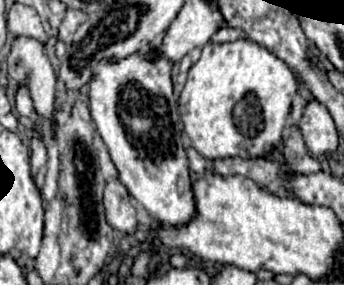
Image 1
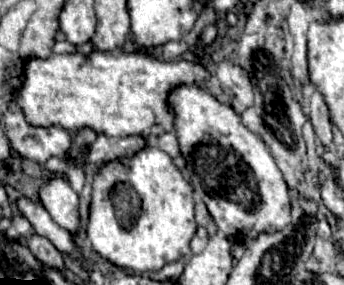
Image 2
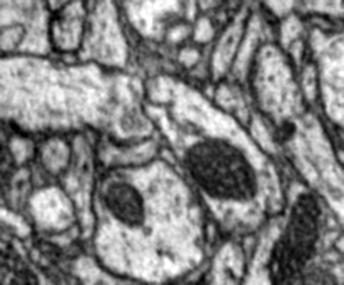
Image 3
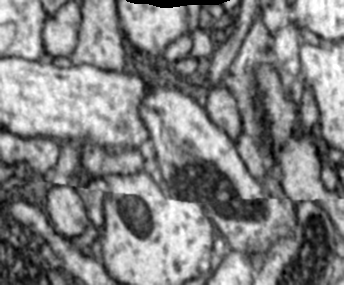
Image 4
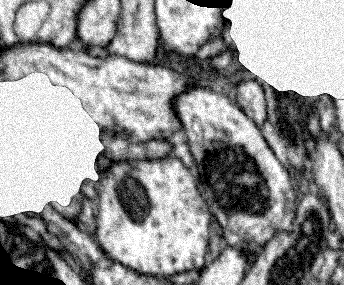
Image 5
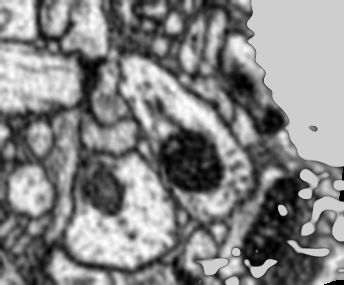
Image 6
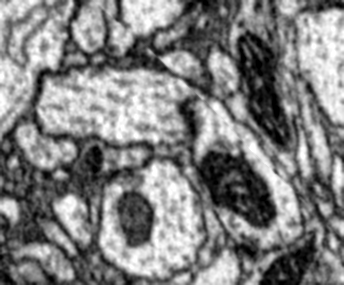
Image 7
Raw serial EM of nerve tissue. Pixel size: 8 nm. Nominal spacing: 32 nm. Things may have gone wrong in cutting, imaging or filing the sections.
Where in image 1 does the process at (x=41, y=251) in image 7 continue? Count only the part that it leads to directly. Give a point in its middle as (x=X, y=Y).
(x=342, y=85)

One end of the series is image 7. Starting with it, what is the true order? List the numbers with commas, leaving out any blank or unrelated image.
7, 2, 1, 5, 4, 3, 6

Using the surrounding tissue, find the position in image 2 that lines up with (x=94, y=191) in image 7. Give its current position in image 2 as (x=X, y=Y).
(x=84, y=181)

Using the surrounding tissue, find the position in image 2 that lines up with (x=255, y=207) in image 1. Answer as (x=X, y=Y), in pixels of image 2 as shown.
(x=104, y=112)

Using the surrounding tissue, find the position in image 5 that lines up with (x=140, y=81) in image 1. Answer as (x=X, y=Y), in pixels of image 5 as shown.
(x=252, y=220)

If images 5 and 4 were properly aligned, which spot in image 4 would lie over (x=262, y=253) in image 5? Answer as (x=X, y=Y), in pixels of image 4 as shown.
(x=268, y=260)

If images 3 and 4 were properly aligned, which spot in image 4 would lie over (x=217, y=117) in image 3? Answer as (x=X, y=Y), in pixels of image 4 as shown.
(x=208, y=132)

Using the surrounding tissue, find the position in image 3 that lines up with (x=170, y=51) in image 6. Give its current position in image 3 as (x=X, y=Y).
(x=198, y=63)

